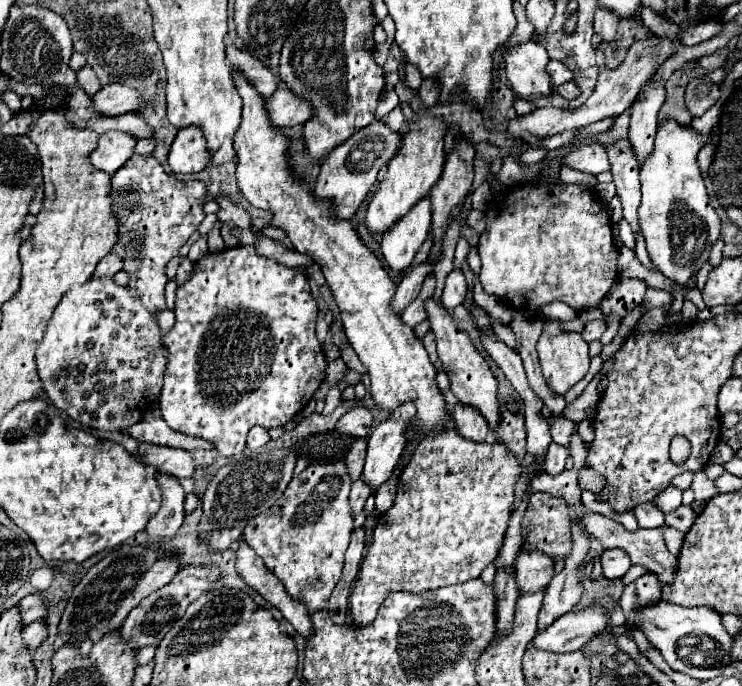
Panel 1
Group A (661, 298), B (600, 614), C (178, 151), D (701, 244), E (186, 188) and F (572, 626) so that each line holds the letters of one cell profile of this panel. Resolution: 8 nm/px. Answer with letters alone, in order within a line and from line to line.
A
B F
C
D
E

